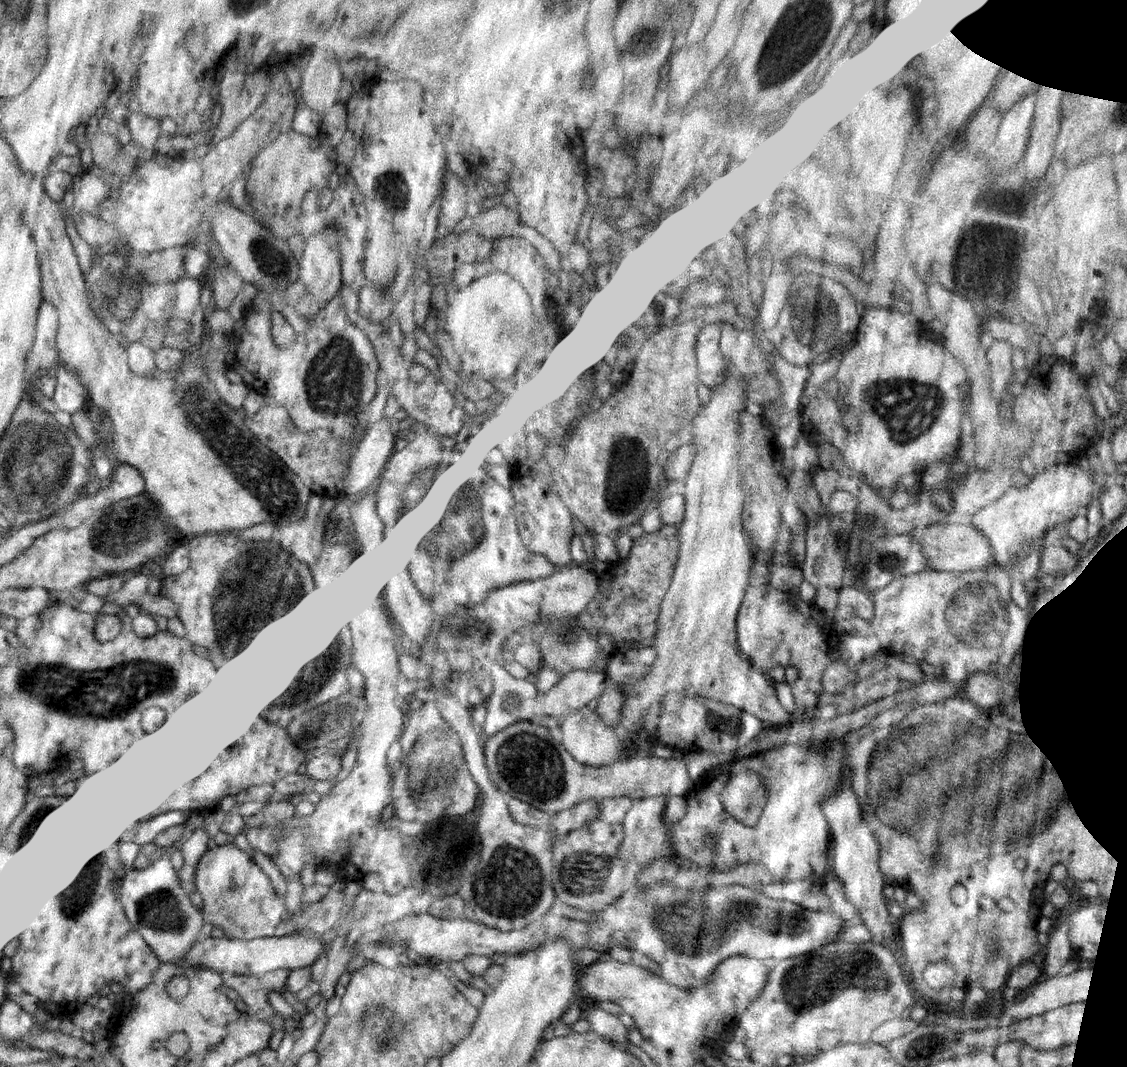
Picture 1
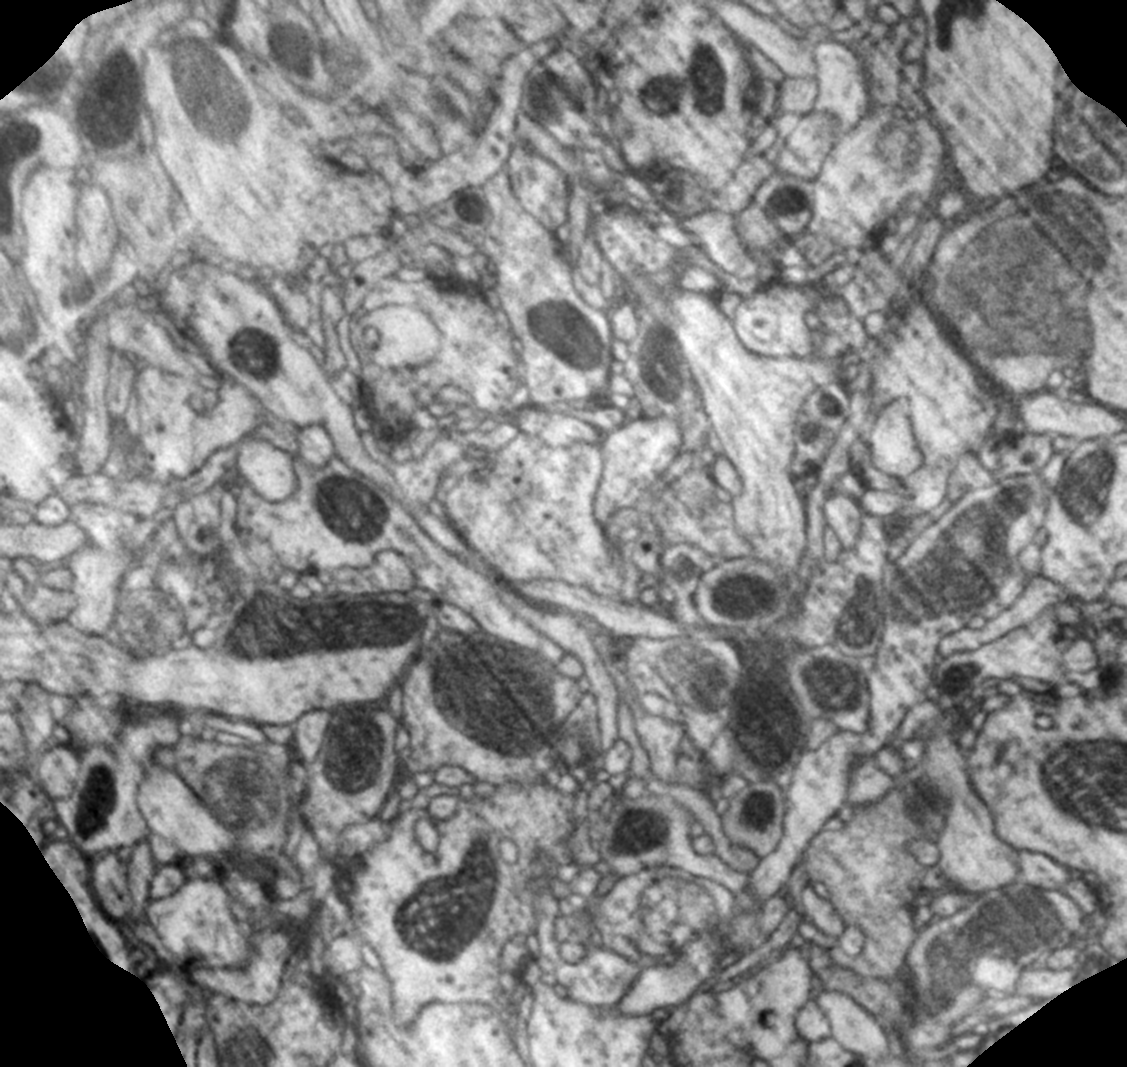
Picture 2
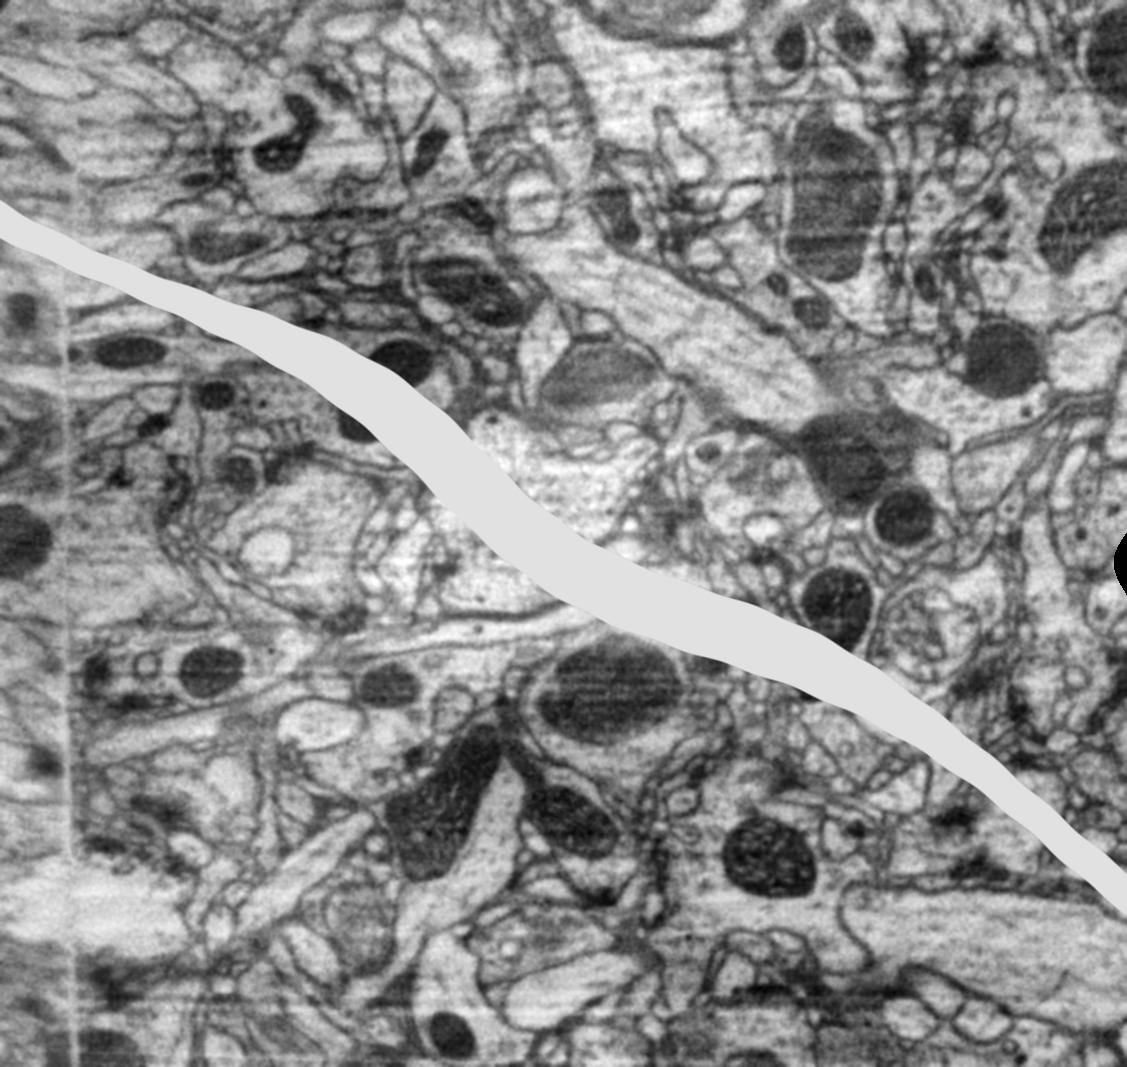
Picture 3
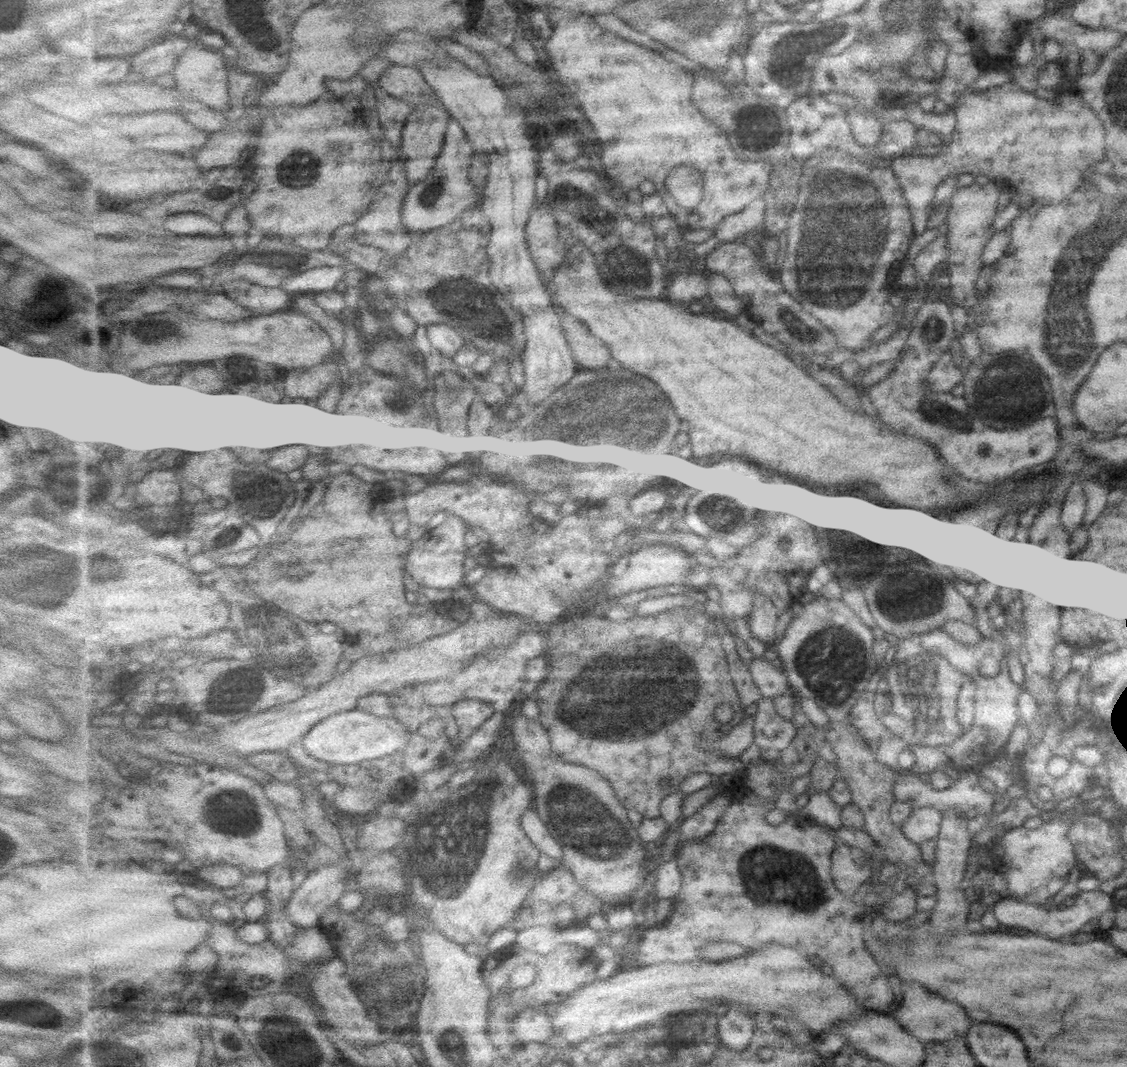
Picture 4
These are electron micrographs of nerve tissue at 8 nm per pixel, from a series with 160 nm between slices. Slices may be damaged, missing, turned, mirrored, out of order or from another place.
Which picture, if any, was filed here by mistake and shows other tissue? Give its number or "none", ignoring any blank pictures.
none

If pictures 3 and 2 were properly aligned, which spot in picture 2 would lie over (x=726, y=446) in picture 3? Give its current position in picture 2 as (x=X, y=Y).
(x=702, y=637)

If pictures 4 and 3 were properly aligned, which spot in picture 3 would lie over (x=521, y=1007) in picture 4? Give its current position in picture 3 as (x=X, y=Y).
(x=510, y=980)

